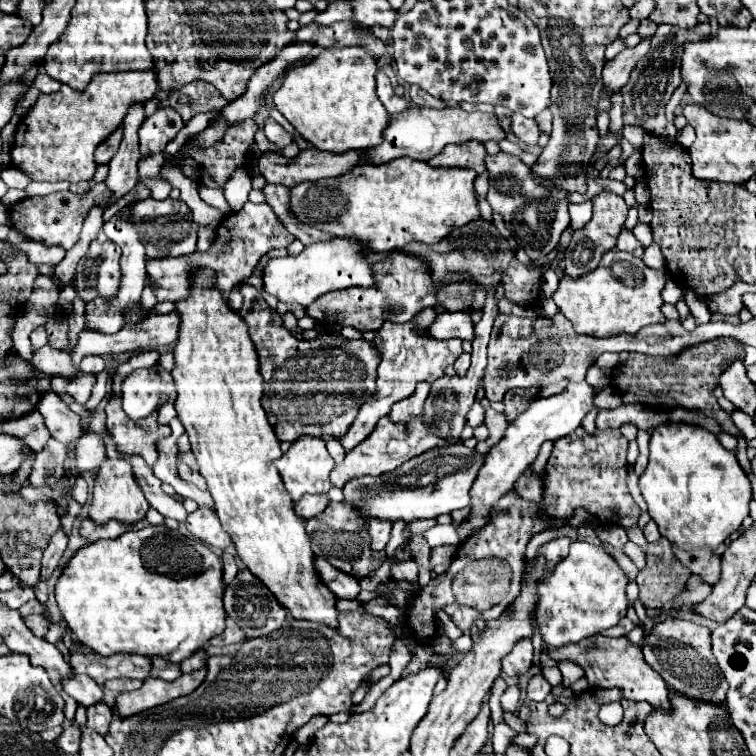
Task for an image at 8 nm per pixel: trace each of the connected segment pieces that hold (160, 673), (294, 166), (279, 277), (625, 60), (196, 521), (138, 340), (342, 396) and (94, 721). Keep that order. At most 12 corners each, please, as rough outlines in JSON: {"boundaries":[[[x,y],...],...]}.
{"boundaries":[[[152,658],[154,678],[176,680],[182,676],[178,664],[164,658]],[[308,148],[296,158],[264,152],[260,174],[292,188],[304,180],[340,176],[360,162]],[[334,238],[270,258],[264,292],[308,308],[372,286],[366,248]],[[652,38],[624,48],[602,72],[604,88],[622,88],[636,62],[652,48]],[[200,506],[186,528],[204,544],[224,550],[232,542],[216,512]],[[176,312],[150,314],[116,334],[82,330],[74,368],[88,354],[156,350],[178,338]],[[238,284],[280,442],[342,436],[376,392],[370,340],[296,340]],[[104,702],[88,706],[88,726],[104,736],[112,710]]]}

